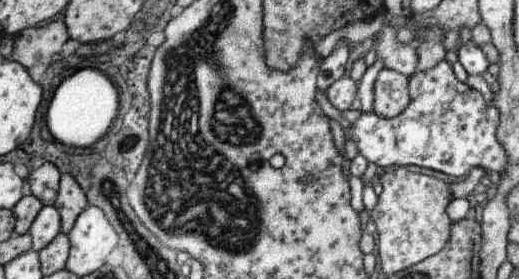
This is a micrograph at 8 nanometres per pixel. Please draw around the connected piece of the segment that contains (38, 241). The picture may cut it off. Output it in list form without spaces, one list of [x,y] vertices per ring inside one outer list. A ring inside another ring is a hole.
[[[54,205],[42,206],[27,231],[31,237],[31,250],[37,252],[48,245],[59,234],[60,228],[61,219]]]

